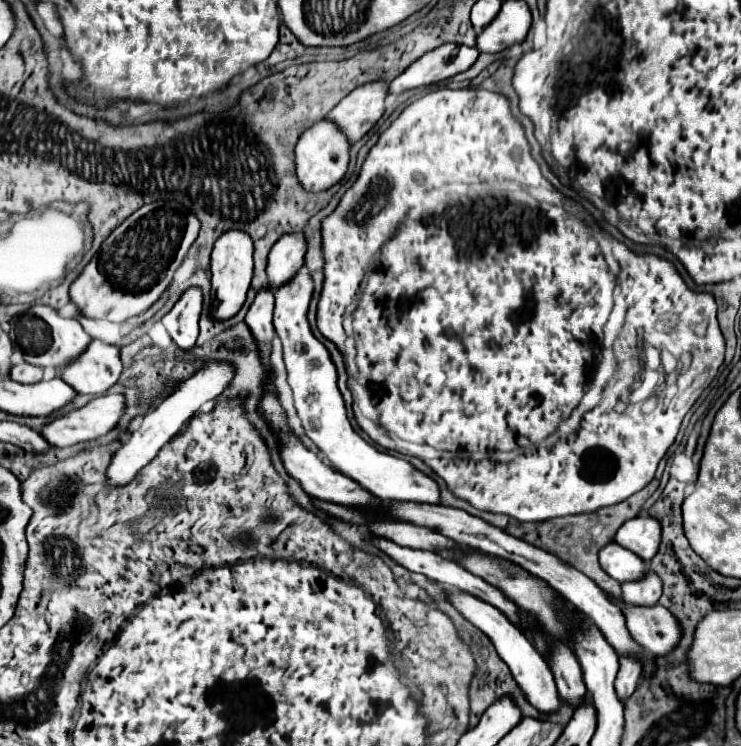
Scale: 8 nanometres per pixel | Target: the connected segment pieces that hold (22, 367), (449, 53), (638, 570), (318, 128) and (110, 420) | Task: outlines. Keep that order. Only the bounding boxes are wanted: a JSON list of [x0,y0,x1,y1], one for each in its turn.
[[9,363,43,383],[389,43,479,93],[599,543,647,583],[295,119,351,191],[39,395,125,447]]

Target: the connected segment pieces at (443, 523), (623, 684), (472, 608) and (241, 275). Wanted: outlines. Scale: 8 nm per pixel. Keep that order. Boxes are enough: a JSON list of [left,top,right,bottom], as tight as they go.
[[385,501,655,675],[615,659,641,701],[445,589,559,713],[211,231,253,319]]

